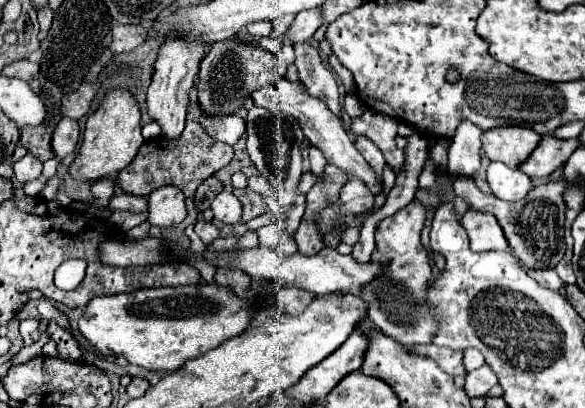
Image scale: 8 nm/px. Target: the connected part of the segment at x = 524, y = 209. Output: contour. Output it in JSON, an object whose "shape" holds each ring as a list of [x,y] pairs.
{"shape":[[[451,178],[451,186],[459,198],[463,198],[471,208],[491,212],[499,220],[499,226],[503,228],[511,254],[521,262],[523,268],[555,268],[559,260],[565,254],[565,238],[563,238],[563,226],[565,226],[565,204],[563,204],[563,178],[557,182],[549,182],[543,186],[535,186],[523,200],[519,202],[505,202],[499,200],[493,194],[483,194],[475,186],[473,178]]]}

